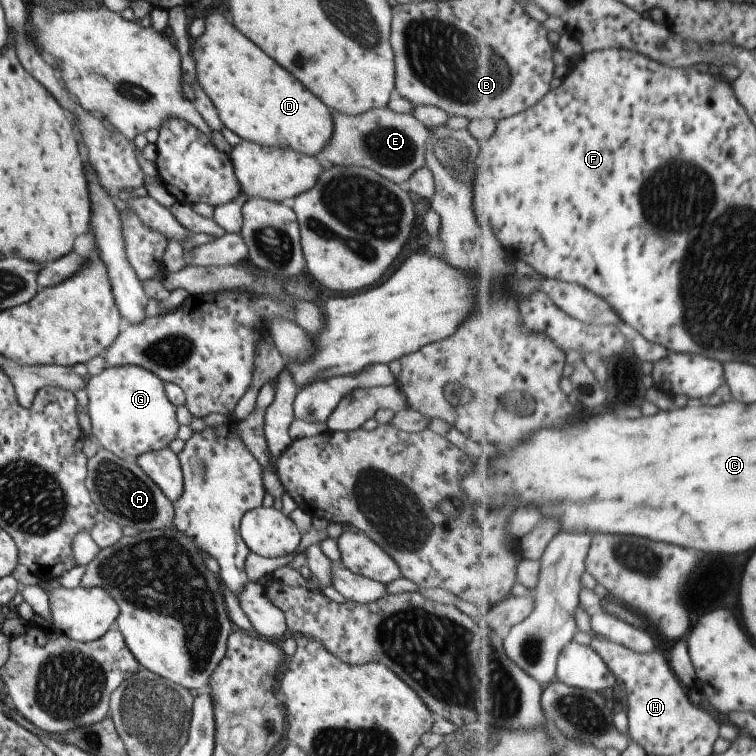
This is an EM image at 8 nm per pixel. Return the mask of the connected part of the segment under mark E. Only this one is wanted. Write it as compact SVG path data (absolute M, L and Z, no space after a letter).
M388 107L369 110L356 116L332 111L334 132L322 153L332 164L345 167L366 167L396 184L409 181L411 175L425 165L424 150L430 138L428 126L414 115L399 114Z

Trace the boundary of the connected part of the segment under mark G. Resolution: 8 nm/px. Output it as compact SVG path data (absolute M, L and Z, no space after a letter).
M136 365L109 367L98 375L92 375L85 388L88 394L87 414L92 423L92 437L97 439L102 448L121 459L136 459L146 452L168 449L177 438L180 422L176 416L176 406L168 400L164 386L166 383L154 372Z

